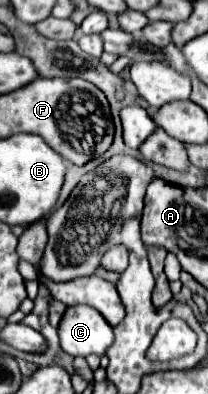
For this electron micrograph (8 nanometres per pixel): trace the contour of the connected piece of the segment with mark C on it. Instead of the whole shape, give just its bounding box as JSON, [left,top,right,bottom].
[58,304,114,356]

